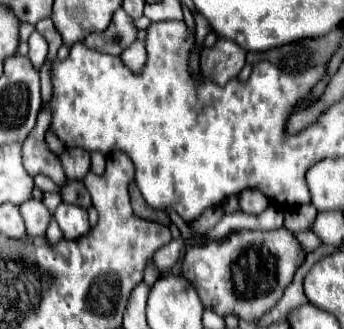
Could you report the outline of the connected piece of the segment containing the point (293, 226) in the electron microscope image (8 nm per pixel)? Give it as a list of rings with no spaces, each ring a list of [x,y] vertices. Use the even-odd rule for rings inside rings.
[[[313,204],[293,206],[285,212],[283,228],[287,228],[289,232],[307,230],[311,226],[311,222],[315,220],[315,216],[317,216],[317,208],[313,208]]]

